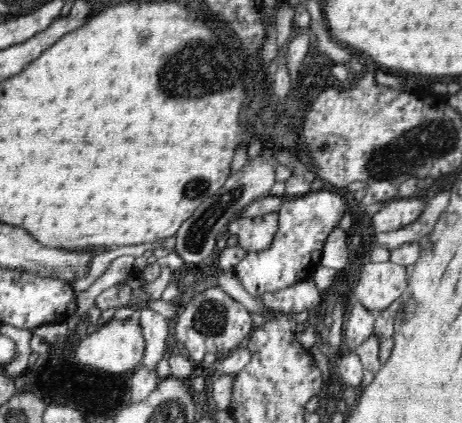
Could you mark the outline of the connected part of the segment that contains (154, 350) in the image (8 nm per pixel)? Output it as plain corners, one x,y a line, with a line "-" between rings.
143,308
136,316
145,340
144,359
140,365
146,366
148,371
156,371
156,364
163,358
168,341
168,318
151,308

